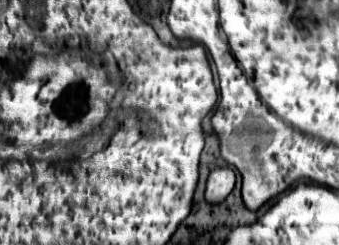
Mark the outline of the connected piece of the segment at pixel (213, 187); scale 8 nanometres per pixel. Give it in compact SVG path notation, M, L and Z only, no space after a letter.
M216 167L210 171L208 183L206 183L206 199L210 203L220 203L228 197L228 193L235 187L236 175L229 167Z

